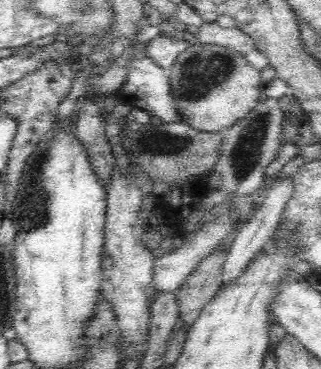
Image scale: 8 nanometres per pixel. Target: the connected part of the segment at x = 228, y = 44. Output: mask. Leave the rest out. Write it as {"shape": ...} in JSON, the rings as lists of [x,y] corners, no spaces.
{"shape":[[[216,21],[203,23],[190,40],[187,49],[176,57],[167,72],[176,108],[181,113],[181,120],[186,121],[194,130],[224,132],[246,116],[263,98],[260,90],[263,90],[264,85],[261,83],[260,71],[254,69],[245,59],[246,54],[255,49],[254,41],[238,27],[224,28]]]}

